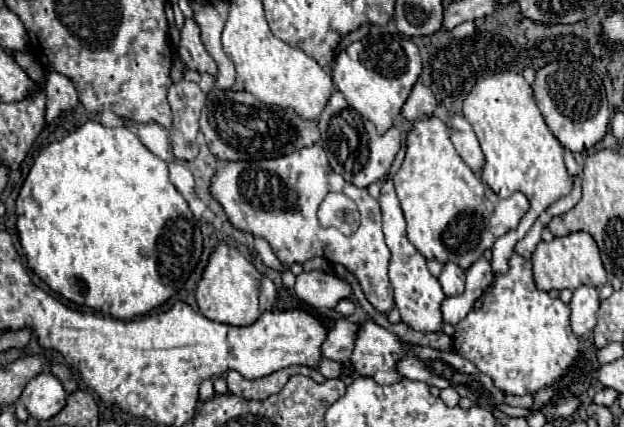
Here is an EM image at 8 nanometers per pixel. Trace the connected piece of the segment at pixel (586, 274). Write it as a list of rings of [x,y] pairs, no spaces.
[[[573,232],[563,238],[553,238],[551,242],[541,242],[533,252],[533,278],[539,290],[575,290],[579,286],[597,286],[601,288],[607,282],[607,272],[601,264],[597,244],[585,232]]]

